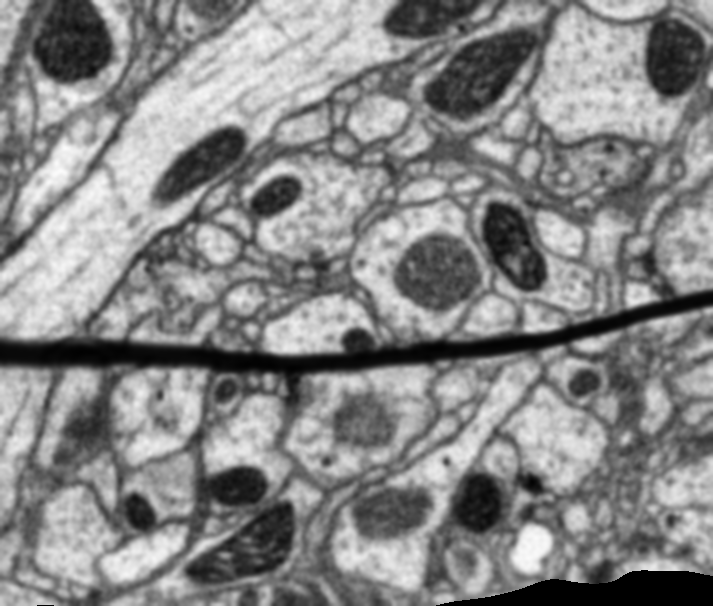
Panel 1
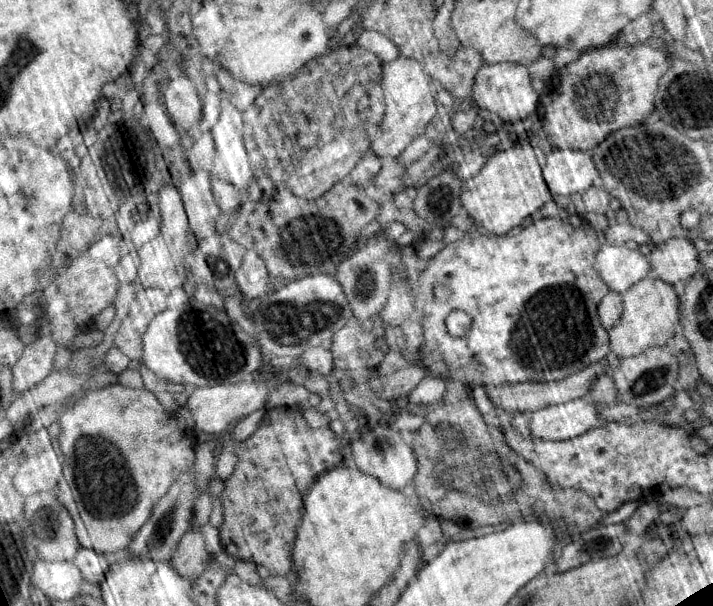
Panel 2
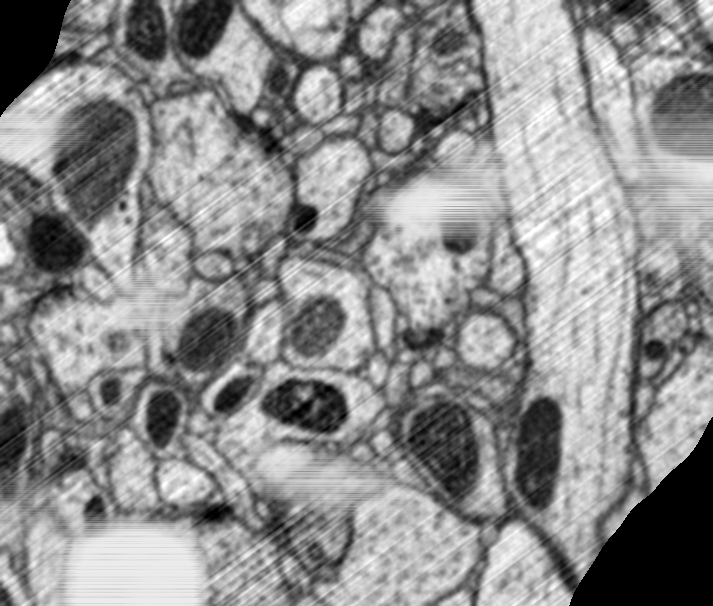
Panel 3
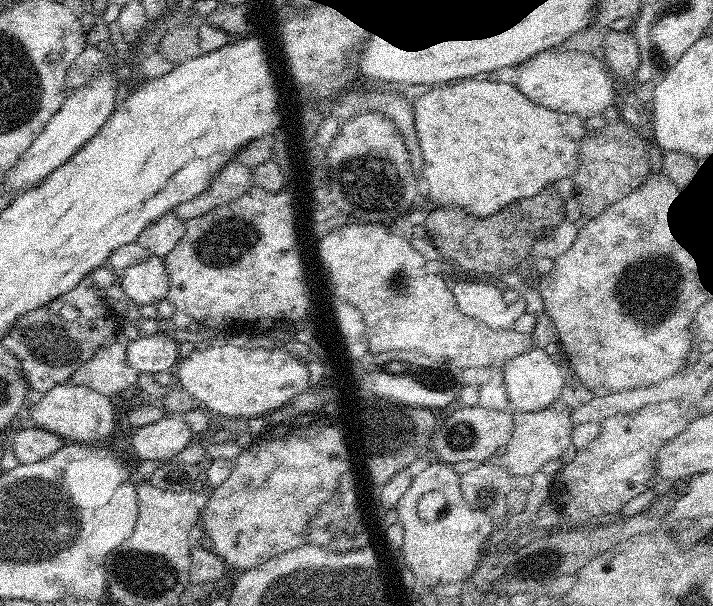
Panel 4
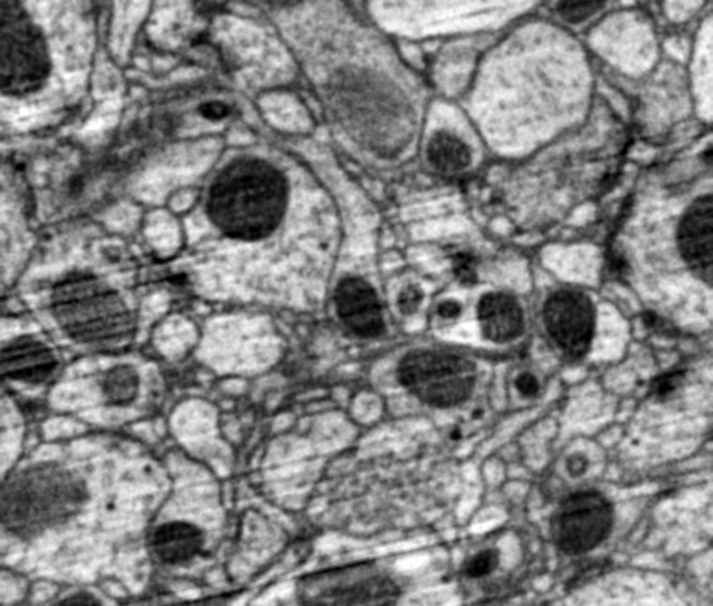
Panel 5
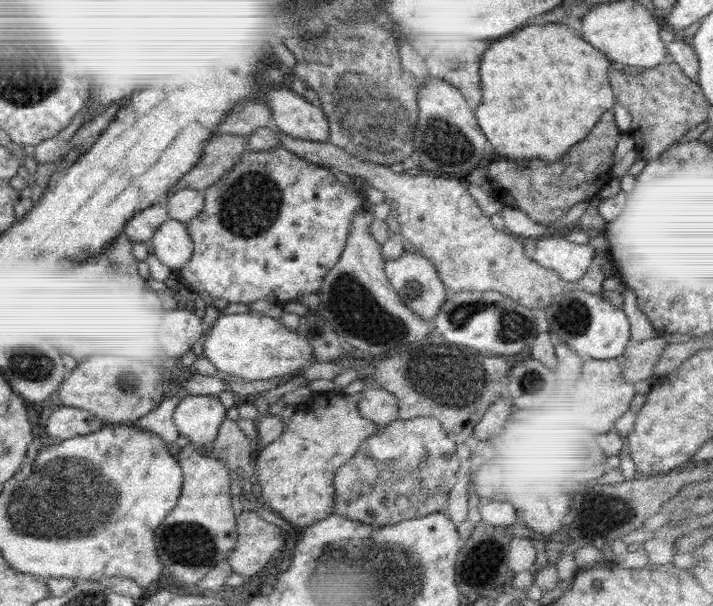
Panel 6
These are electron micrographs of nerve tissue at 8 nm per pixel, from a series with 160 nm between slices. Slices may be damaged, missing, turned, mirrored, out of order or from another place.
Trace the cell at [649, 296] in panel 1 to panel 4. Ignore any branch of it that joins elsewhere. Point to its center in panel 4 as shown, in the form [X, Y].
[533, 381]

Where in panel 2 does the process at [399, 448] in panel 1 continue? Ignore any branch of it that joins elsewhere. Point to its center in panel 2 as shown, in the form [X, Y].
[410, 104]

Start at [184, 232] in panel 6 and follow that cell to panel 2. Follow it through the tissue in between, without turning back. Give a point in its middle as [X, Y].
[618, 267]

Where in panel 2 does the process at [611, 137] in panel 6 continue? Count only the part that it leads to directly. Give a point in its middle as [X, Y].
[261, 500]

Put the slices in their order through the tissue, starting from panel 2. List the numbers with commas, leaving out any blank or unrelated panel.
2, 5, 6, 4, 3, 1

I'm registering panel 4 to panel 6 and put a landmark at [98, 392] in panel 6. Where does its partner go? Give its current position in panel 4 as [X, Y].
[51, 418]

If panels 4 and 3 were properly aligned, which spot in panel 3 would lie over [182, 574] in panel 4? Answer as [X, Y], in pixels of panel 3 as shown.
[186, 48]

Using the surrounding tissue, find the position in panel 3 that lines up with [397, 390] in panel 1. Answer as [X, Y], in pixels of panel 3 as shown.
[195, 219]

